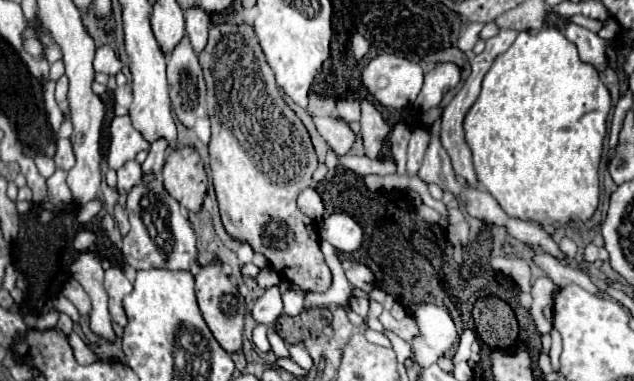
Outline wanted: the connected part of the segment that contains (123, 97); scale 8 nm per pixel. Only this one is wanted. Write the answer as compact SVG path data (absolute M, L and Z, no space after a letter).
M117 87L114 91L114 115L127 114L132 100L132 94L126 87Z

